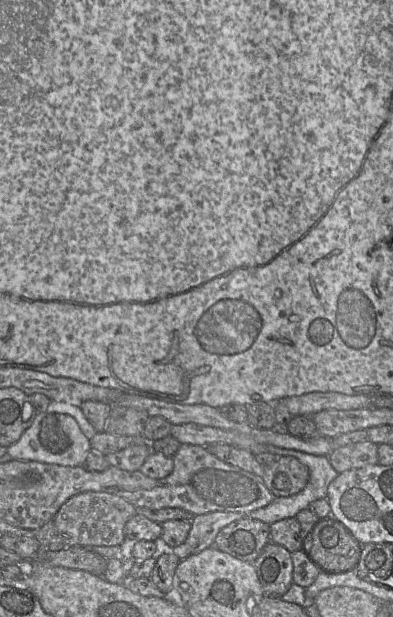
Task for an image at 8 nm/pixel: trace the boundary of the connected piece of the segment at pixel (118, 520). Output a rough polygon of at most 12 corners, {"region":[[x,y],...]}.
{"region":[[87,491],[53,518],[66,546],[120,546],[136,514],[125,499]]}

